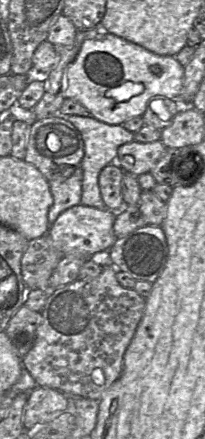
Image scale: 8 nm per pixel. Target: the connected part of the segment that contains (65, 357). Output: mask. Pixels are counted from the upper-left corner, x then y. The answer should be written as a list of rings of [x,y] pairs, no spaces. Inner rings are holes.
[[[111,263],[104,265],[102,272],[95,278],[80,280],[59,287],[48,296],[44,308],[41,311],[42,323],[36,331],[36,338],[32,349],[22,358],[22,365],[35,379],[38,386],[49,387],[63,392],[65,395],[76,395],[84,398],[98,400],[104,392],[120,377],[123,371],[124,354],[135,334],[135,331],[143,317],[146,302],[134,289],[128,289],[120,285],[116,278],[116,269]]]

